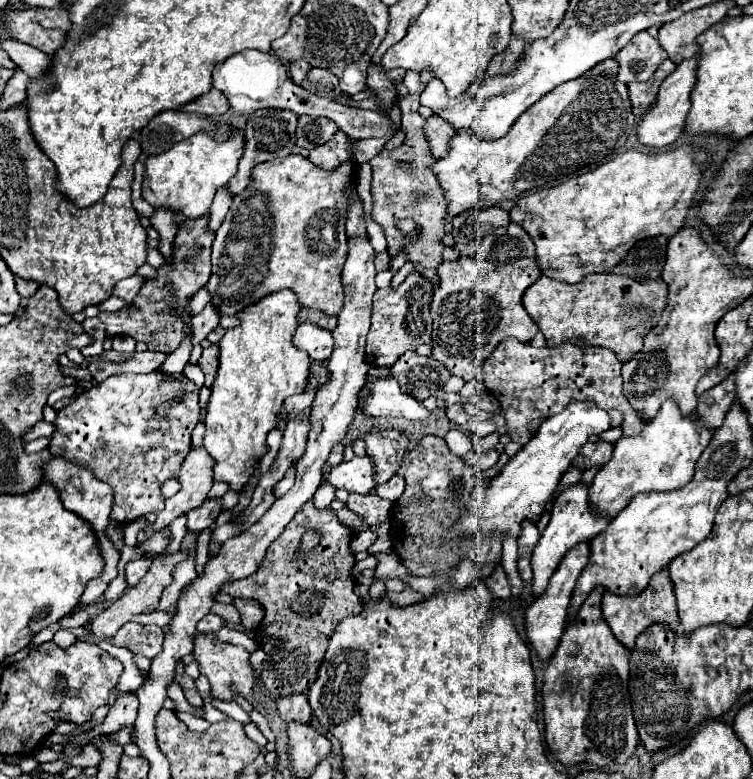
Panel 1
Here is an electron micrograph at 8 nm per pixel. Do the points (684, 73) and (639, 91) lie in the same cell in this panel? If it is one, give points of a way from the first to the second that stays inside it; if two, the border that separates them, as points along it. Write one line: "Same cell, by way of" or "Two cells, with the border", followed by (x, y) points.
Two cells, with the border (638, 121), (649, 110), (652, 110), (652, 107), (655, 107), (659, 88), (663, 80), (675, 71), (676, 65)

